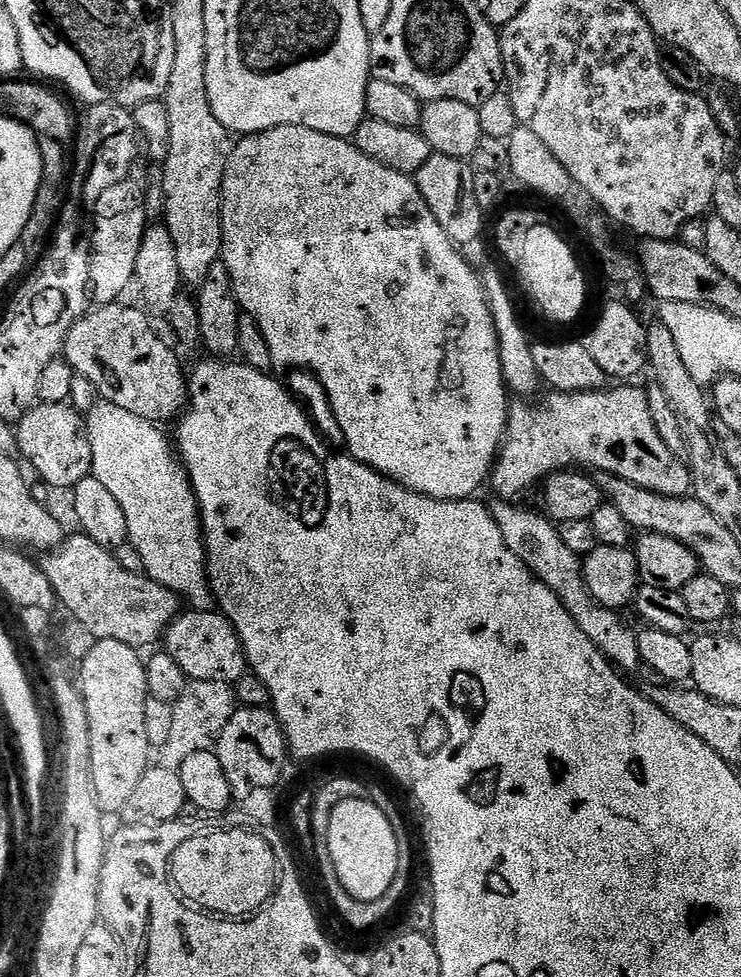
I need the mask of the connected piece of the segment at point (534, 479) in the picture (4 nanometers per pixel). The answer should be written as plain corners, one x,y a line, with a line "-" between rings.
616,386
620,388
612,388
609,392
605,390
591,390
581,392
559,392
549,391
549,396
541,395
539,398
533,399
531,402
516,402
508,409
508,427
506,435
502,441
502,447
498,452
498,459
495,461
494,467
490,472
490,488
496,491
495,495
501,500
509,500
511,502
520,502
524,495
531,488
539,489
544,484
545,480
553,472
562,472
565,470
590,470
588,468
597,468
597,473
607,474
609,476
617,476
631,484
637,484
639,488
649,488
651,492
661,492
663,496
683,496
689,495
692,486
692,474
689,465
683,459
676,460
674,453
668,449
668,444
660,429
656,425
656,417
654,408
647,404
647,394
643,387
628,388
632,386

